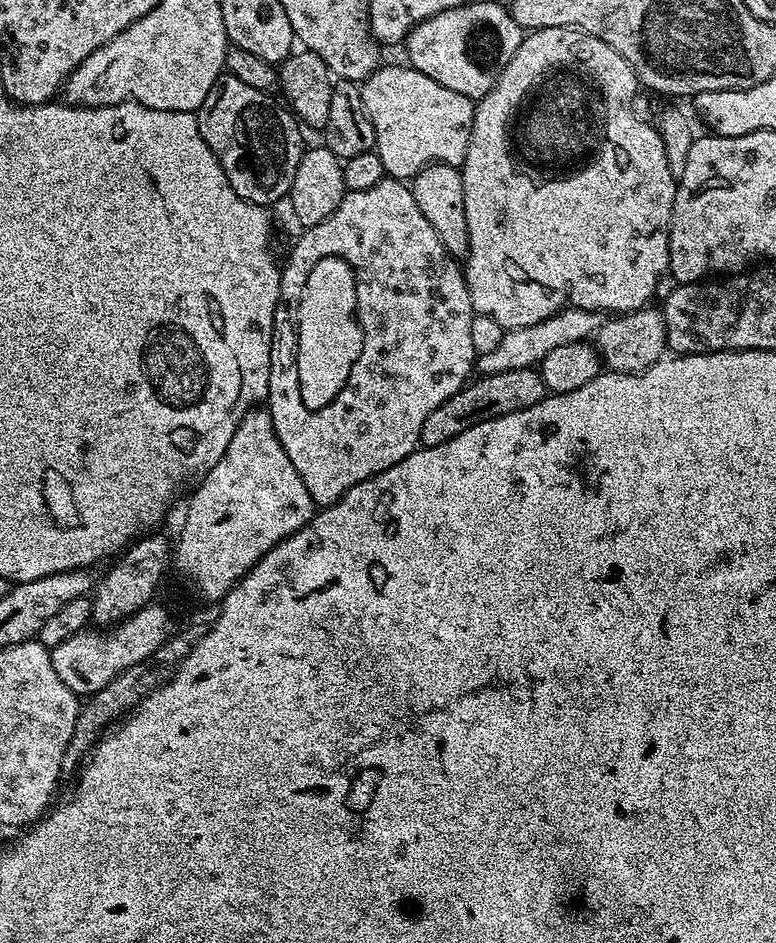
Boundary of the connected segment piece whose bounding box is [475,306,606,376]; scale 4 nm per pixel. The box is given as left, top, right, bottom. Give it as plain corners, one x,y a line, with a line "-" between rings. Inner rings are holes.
565,306
550,318
534,326
509,328
505,331
502,342
498,342
497,349
490,350
490,354
477,356
475,371
480,376
489,376
490,374
502,374
506,370
536,368
540,360
546,358
546,354
550,354
550,350
554,350
557,346
567,346
569,342
587,341
595,337
605,319
605,313
602,312
591,312
589,308

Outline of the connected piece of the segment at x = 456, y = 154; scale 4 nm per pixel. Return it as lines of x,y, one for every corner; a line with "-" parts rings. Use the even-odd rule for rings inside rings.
388,64
376,69
359,85
364,114
372,123
376,135
374,151
382,158
385,173
393,180
411,181
425,164
463,165
468,149
468,137
472,130
472,119
476,113
476,104
469,96
454,94
446,86
438,86
434,78
422,74
411,66

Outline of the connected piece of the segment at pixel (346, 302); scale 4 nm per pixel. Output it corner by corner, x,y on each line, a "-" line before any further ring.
322,258
319,265
315,265
309,280
306,282
303,296
301,296
300,317
297,319
299,333
300,378
304,400
311,407
328,403
336,393
338,387
344,385
346,375
346,360
344,364
344,335
359,335
360,324
357,323
356,313
357,284
353,268
344,259

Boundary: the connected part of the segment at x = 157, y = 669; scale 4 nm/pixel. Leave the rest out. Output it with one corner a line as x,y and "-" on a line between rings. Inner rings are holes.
154,657
146,658
138,662
138,666
130,666
122,674
118,674
102,690
95,692
93,696
87,697
79,705
77,721
74,723
74,732
70,742
66,746
65,754
62,755
61,773
75,773
85,763
86,757
95,748
97,740
109,726
115,725
125,714
131,713
136,705
144,697
149,696
152,689
160,687
176,667
170,662
158,662

